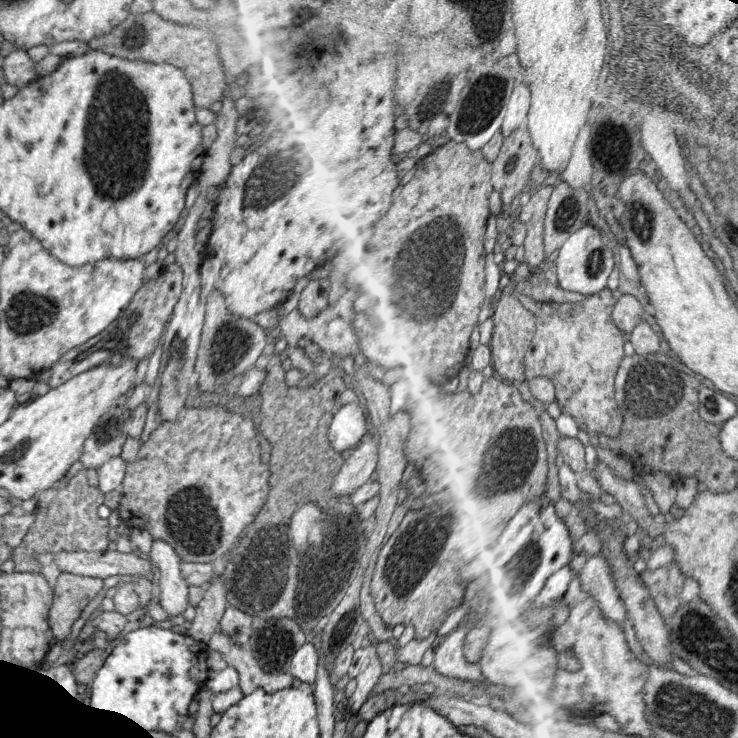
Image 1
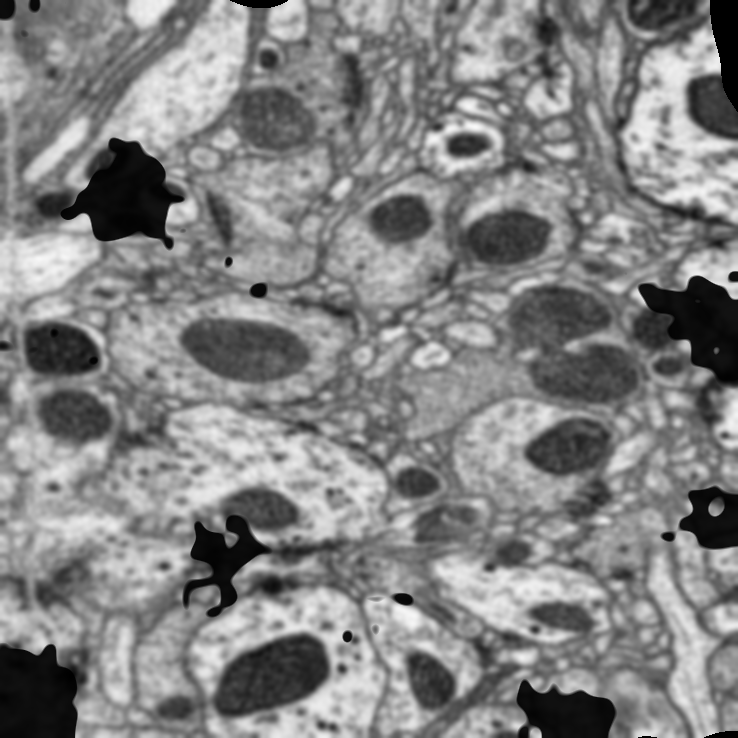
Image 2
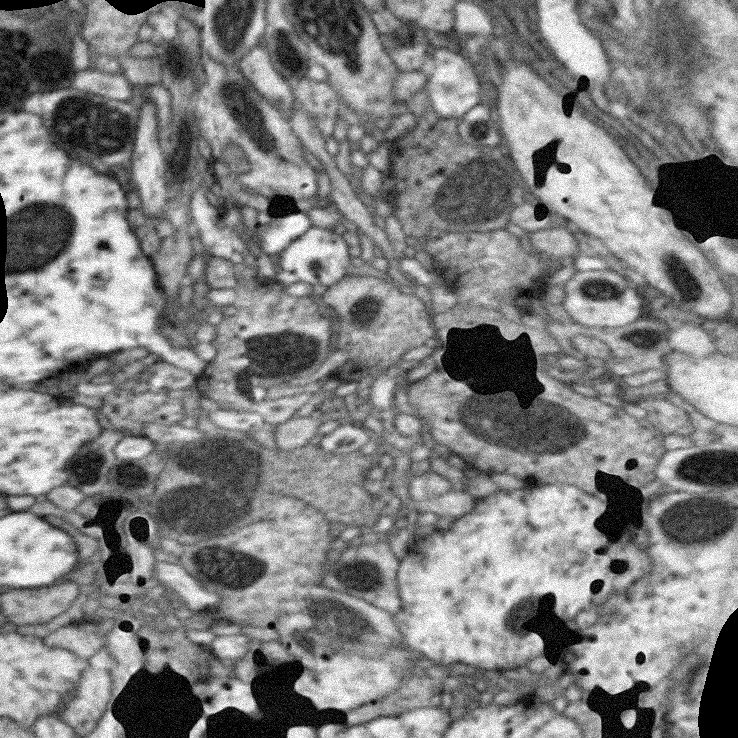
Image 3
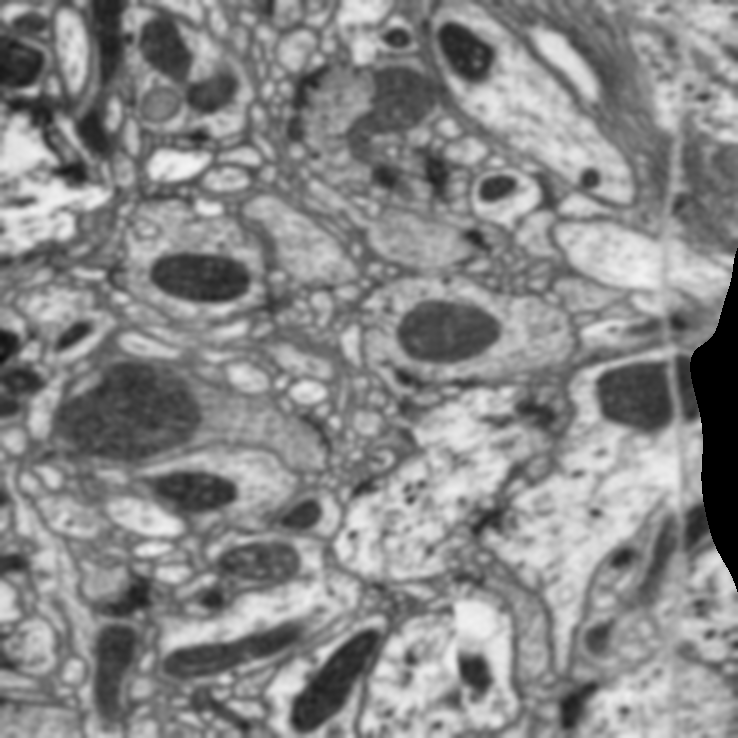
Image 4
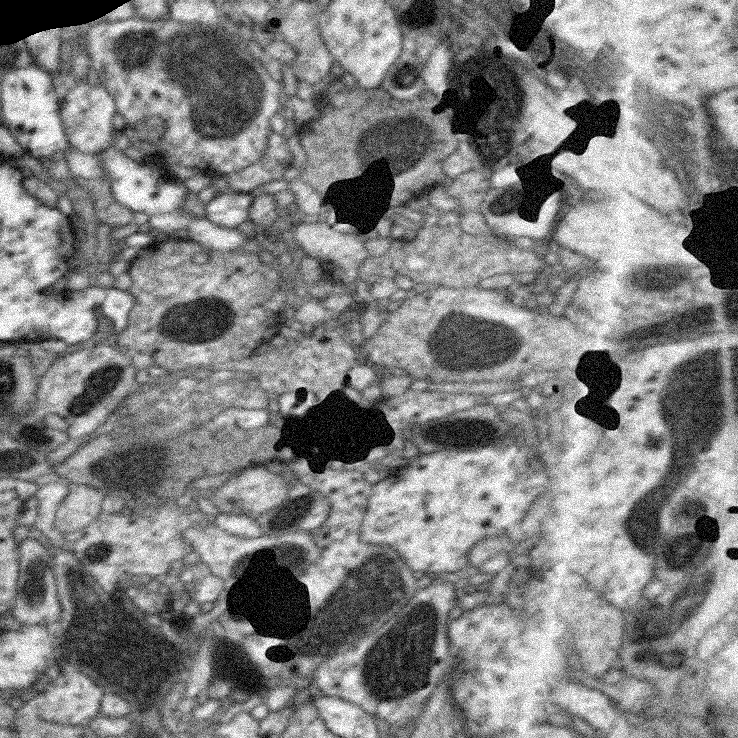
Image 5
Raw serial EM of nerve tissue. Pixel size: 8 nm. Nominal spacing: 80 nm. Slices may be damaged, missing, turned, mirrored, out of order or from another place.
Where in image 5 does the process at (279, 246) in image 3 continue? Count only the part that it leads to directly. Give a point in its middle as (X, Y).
(155, 192)

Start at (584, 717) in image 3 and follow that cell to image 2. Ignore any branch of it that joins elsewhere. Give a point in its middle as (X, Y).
(157, 657)

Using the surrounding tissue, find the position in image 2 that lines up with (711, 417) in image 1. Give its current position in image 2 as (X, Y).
(280, 58)

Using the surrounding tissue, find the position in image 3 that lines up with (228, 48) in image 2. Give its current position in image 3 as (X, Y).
(519, 118)

